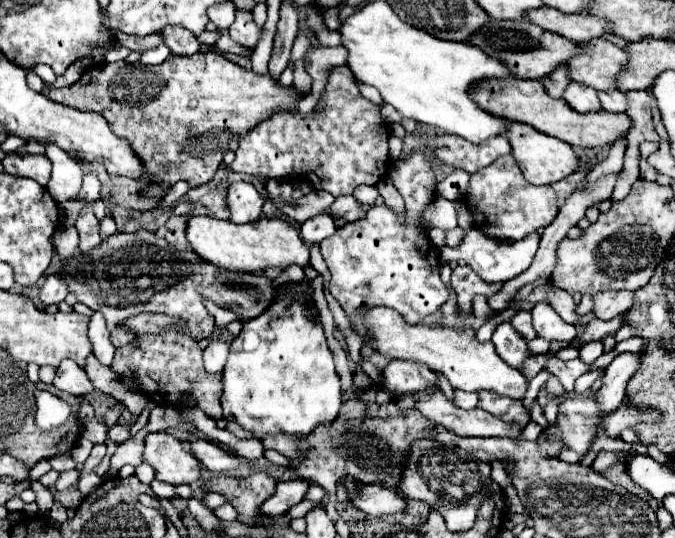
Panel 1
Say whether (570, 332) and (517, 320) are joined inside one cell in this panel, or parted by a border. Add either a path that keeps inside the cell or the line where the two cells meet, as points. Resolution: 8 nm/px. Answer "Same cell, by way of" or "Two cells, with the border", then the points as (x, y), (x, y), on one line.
Two cells, with the border (531, 312), (533, 326), (536, 330), (537, 336)

